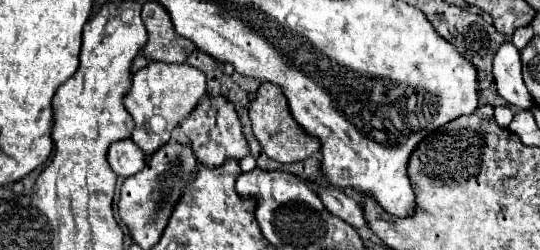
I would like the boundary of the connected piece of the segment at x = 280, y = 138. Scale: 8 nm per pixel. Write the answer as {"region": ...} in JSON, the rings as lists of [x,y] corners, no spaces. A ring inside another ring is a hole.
{"region":[[[262,82],[252,104],[250,104],[250,120],[252,120],[252,130],[258,142],[262,144],[262,150],[278,162],[298,162],[322,148],[320,140],[316,136],[310,136],[292,116],[288,108],[288,100],[278,84],[272,82]]]}

